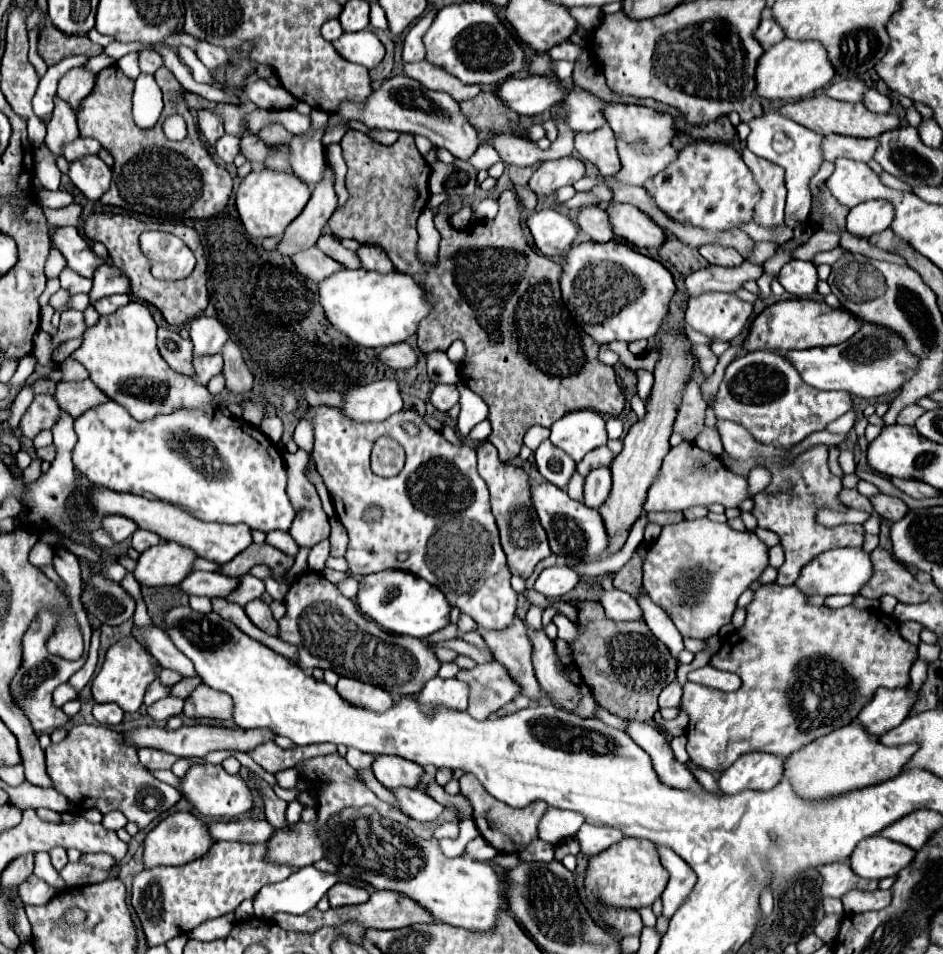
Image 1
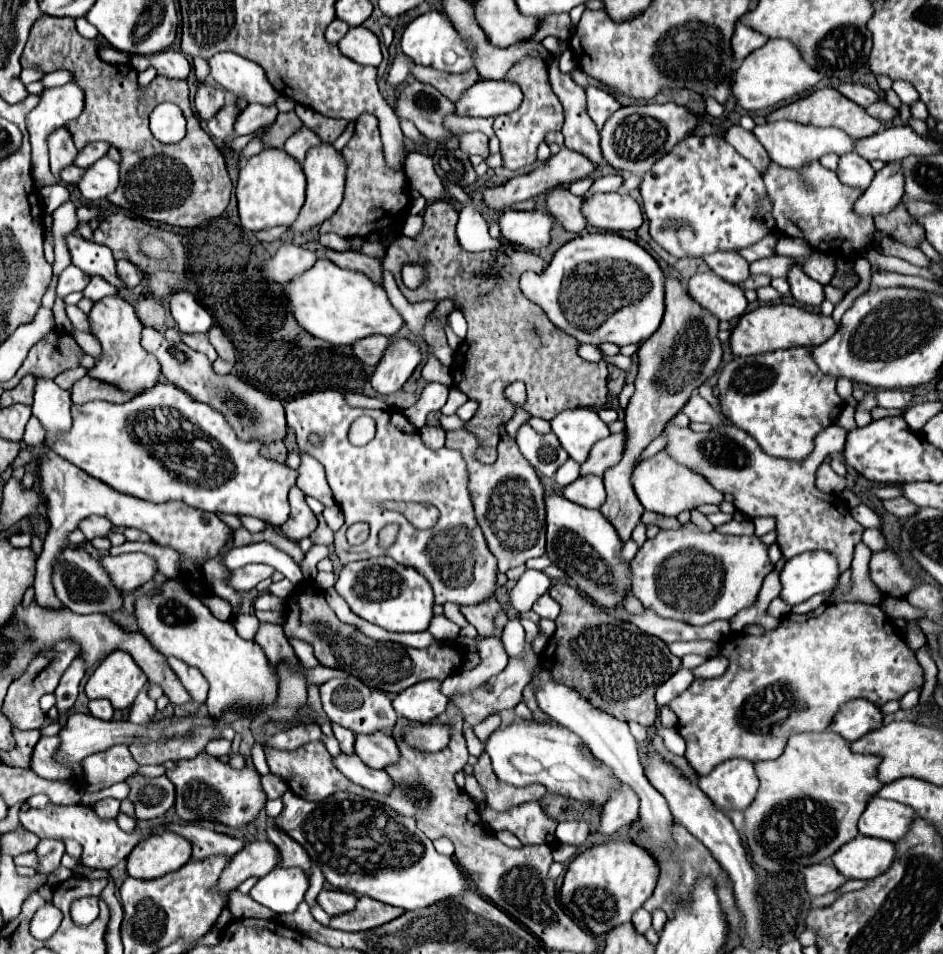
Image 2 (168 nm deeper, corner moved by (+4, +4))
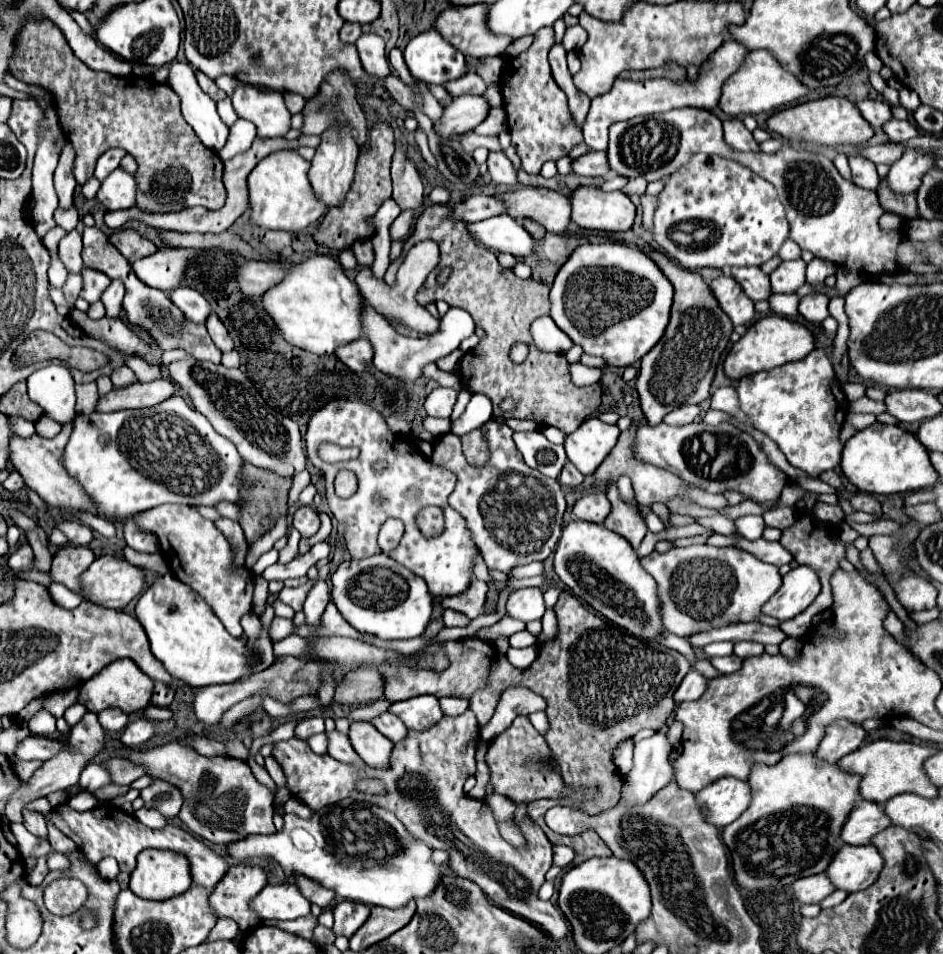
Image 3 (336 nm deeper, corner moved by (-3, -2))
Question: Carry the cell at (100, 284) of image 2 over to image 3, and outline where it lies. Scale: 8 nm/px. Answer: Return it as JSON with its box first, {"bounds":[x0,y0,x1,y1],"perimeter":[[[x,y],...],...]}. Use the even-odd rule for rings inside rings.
{"bounds":[81,268,111,302],"perimeter":[[[85,268],[81,270],[81,276],[83,276],[83,288],[81,288],[81,298],[85,298],[87,302],[97,302],[103,294],[103,290],[109,286],[111,278],[105,276],[103,272],[99,270],[91,270],[91,268]]]}

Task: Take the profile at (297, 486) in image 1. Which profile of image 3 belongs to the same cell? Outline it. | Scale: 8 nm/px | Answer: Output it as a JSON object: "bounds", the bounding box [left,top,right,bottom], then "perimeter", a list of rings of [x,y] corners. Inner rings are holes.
{"bounds":[291,506,319,538],"perimeter":[[[311,506],[297,508],[295,514],[293,514],[291,526],[293,526],[295,530],[299,530],[299,534],[301,534],[303,538],[309,538],[309,536],[313,536],[313,534],[317,532],[317,528],[319,528],[319,516],[317,516],[317,512],[315,512]]]}

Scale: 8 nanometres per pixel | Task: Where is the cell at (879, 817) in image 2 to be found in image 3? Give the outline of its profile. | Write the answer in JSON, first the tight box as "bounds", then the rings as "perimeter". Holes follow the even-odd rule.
{"bounds":[841,800,891,844],"perimeter":[[[857,800],[841,828],[841,840],[845,844],[869,844],[871,836],[879,834],[889,824],[891,822],[885,816],[881,804],[869,800]]]}

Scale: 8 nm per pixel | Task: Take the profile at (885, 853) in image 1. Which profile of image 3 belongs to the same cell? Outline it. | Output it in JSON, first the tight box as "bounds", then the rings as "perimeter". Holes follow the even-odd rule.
{"bounds":[825,844,883,894],"perimeter":[[[845,844],[843,850],[839,850],[835,858],[831,858],[825,874],[837,890],[845,890],[851,894],[871,886],[879,878],[881,866],[883,858],[871,844]]]}

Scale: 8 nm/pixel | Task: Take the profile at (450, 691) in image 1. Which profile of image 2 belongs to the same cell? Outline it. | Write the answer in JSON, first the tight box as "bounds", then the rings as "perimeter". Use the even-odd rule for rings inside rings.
{"bounds":[394,680,448,722],"perimeter":[[[422,680],[406,690],[402,690],[394,700],[394,710],[400,718],[414,720],[414,722],[430,722],[436,716],[440,716],[446,706],[448,698],[440,692],[442,682],[440,680]]]}

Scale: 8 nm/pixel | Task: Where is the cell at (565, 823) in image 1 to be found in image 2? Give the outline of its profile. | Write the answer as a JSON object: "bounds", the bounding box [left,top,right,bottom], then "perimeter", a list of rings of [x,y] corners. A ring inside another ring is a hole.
{"bounds":[482,802,558,844],"perimeter":[[[540,802],[522,804],[520,808],[512,808],[512,812],[492,812],[492,808],[484,808],[482,820],[494,832],[514,832],[522,844],[552,844],[556,840],[558,820],[548,816]]]}

